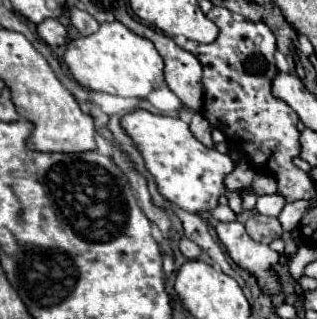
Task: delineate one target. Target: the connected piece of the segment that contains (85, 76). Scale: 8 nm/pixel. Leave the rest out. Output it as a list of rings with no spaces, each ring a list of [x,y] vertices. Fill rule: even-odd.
[[[103,22],[97,32],[89,36],[77,36],[67,42],[63,60],[71,76],[89,90],[117,94],[125,98],[147,98],[151,90],[165,84],[163,58],[155,46],[127,30],[121,22]]]

